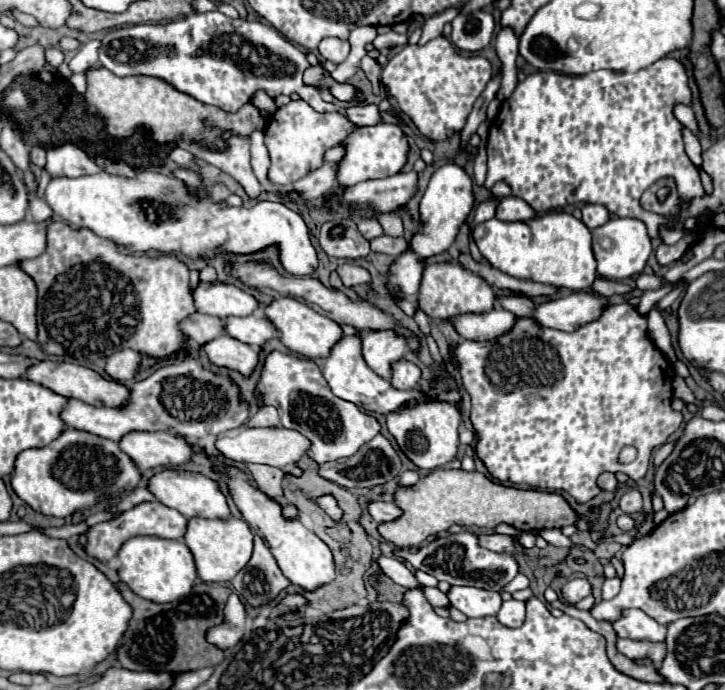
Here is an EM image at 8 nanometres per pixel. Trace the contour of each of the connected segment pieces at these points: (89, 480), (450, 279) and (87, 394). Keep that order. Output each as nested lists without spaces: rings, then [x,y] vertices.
[[[65,428],[51,444],[23,450],[15,458],[11,488],[33,510],[55,518],[65,518],[79,508],[89,508],[99,500],[103,502],[119,496],[123,490],[133,490],[139,484],[139,478],[141,474],[137,466],[119,450],[117,442],[89,432]]]
[[[437,262],[429,264],[423,272],[419,296],[417,296],[419,308],[433,320],[449,320],[453,316],[465,314],[465,312],[491,312],[495,294],[491,286],[471,270],[453,264],[453,262]]]
[[[45,360],[45,362],[35,362],[29,370],[27,370],[27,380],[31,382],[37,382],[53,392],[57,392],[59,396],[65,396],[65,398],[77,398],[77,400],[83,400],[91,406],[109,406],[109,408],[125,408],[129,406],[129,398],[131,398],[131,392],[127,386],[123,386],[121,382],[115,382],[115,380],[105,380],[101,374],[85,368],[85,366],[79,366],[79,364],[69,364],[69,362],[51,362],[51,360]]]

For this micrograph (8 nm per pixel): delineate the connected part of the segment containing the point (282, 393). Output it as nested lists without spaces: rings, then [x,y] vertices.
[[[273,350],[263,362],[263,372],[255,388],[255,396],[259,406],[277,408],[281,428],[297,430],[311,442],[307,454],[317,464],[353,456],[365,442],[373,440],[381,432],[381,424],[375,414],[365,412],[349,400],[337,398],[323,378],[317,362],[305,356]]]

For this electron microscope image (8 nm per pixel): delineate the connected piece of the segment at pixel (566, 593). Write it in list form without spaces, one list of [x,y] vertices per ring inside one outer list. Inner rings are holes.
[[[577,578],[577,580],[569,580],[563,586],[563,600],[567,604],[575,604],[579,600],[583,600],[585,596],[591,594],[591,584],[585,578]]]

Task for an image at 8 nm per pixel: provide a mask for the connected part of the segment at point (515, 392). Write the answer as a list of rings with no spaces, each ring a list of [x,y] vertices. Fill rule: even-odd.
[[[609,304],[609,306],[603,308],[603,312],[601,312],[601,316],[597,320],[579,326],[575,332],[559,332],[559,330],[551,330],[551,328],[541,328],[531,318],[519,318],[515,328],[509,334],[505,334],[499,340],[495,340],[495,342],[479,344],[479,342],[463,340],[455,348],[455,360],[459,364],[465,390],[469,392],[471,402],[473,402],[471,424],[473,424],[475,434],[477,434],[475,452],[477,452],[479,460],[485,464],[485,468],[489,470],[489,474],[493,478],[497,478],[499,482],[503,482],[503,484],[529,484],[529,486],[541,488],[541,490],[563,490],[563,492],[571,494],[579,504],[585,504],[585,502],[589,502],[591,498],[595,498],[599,494],[597,478],[603,472],[613,472],[613,474],[615,472],[625,472],[631,480],[641,480],[647,474],[647,470],[649,470],[653,450],[659,448],[661,444],[665,444],[667,438],[683,422],[681,412],[673,412],[671,410],[673,370],[671,370],[667,358],[647,338],[647,316],[641,316],[635,310],[635,306],[631,306],[631,304]],[[627,444],[635,446],[639,454],[637,454],[637,458],[631,464],[621,464],[619,462],[619,452]]]

